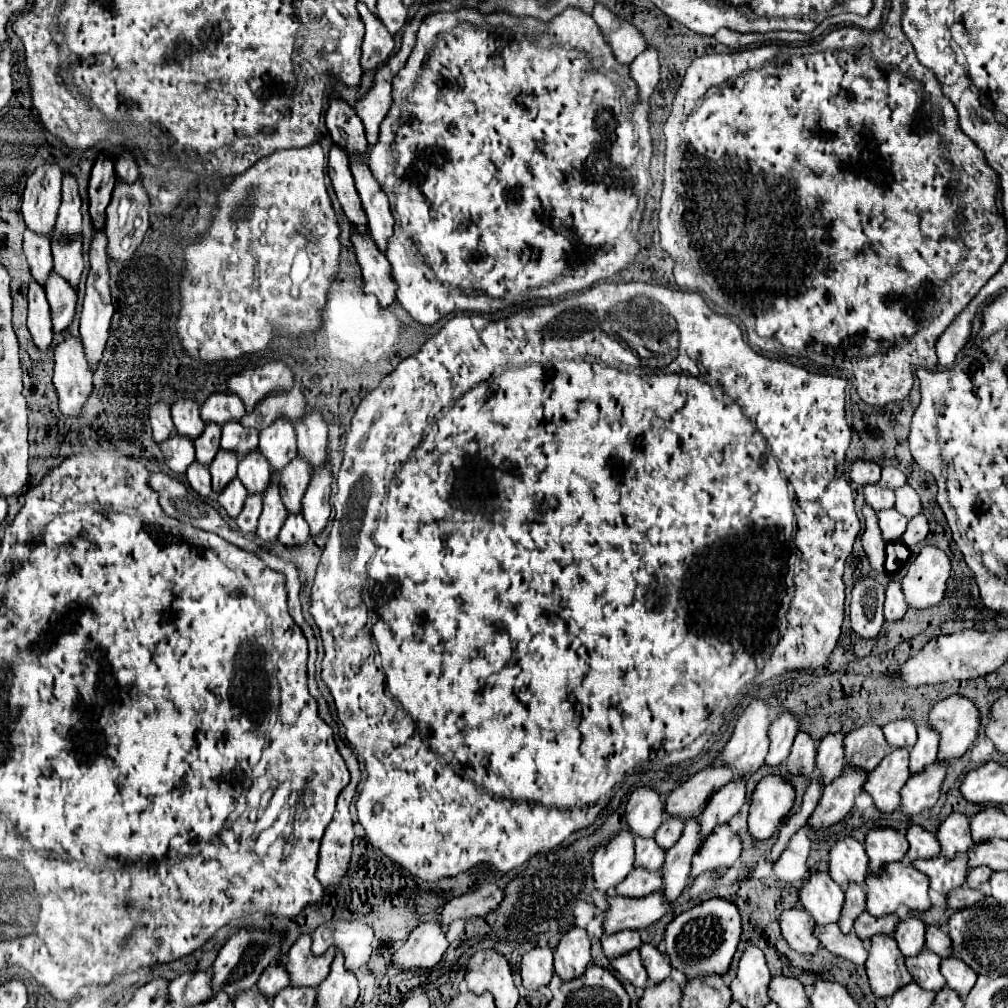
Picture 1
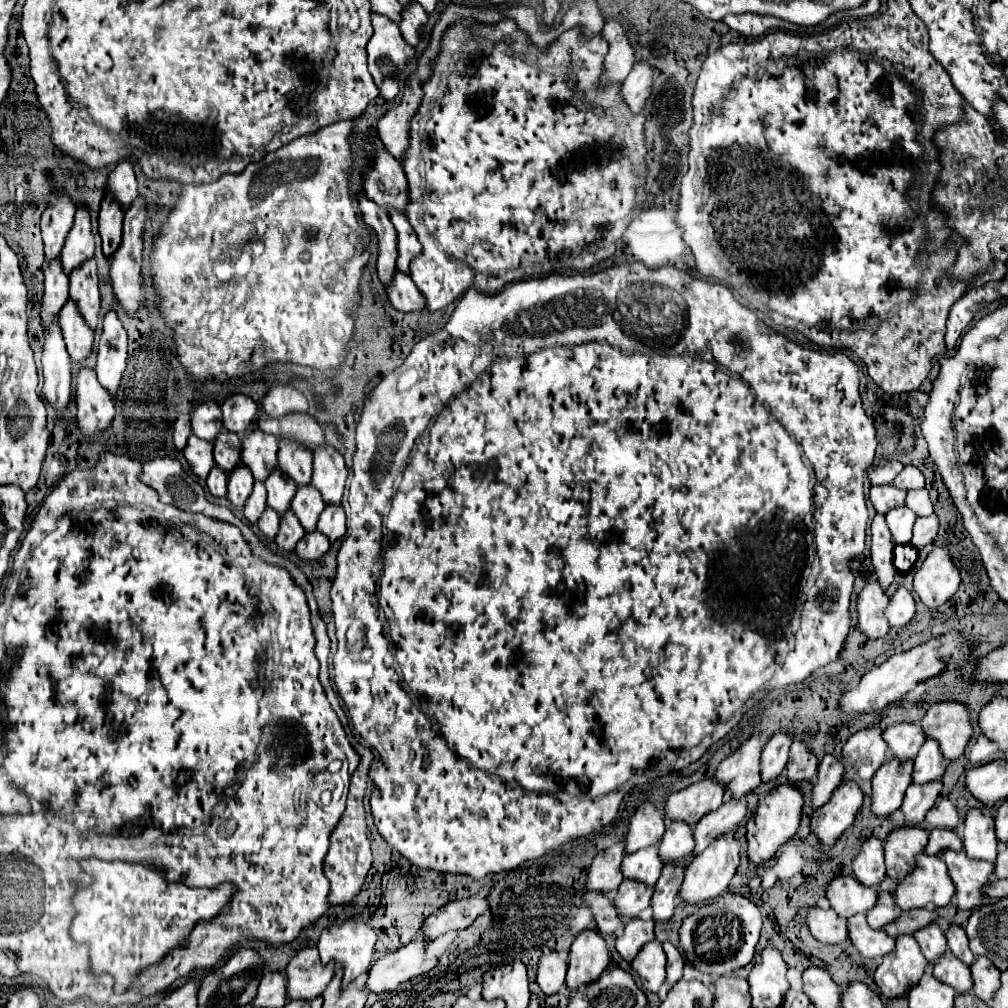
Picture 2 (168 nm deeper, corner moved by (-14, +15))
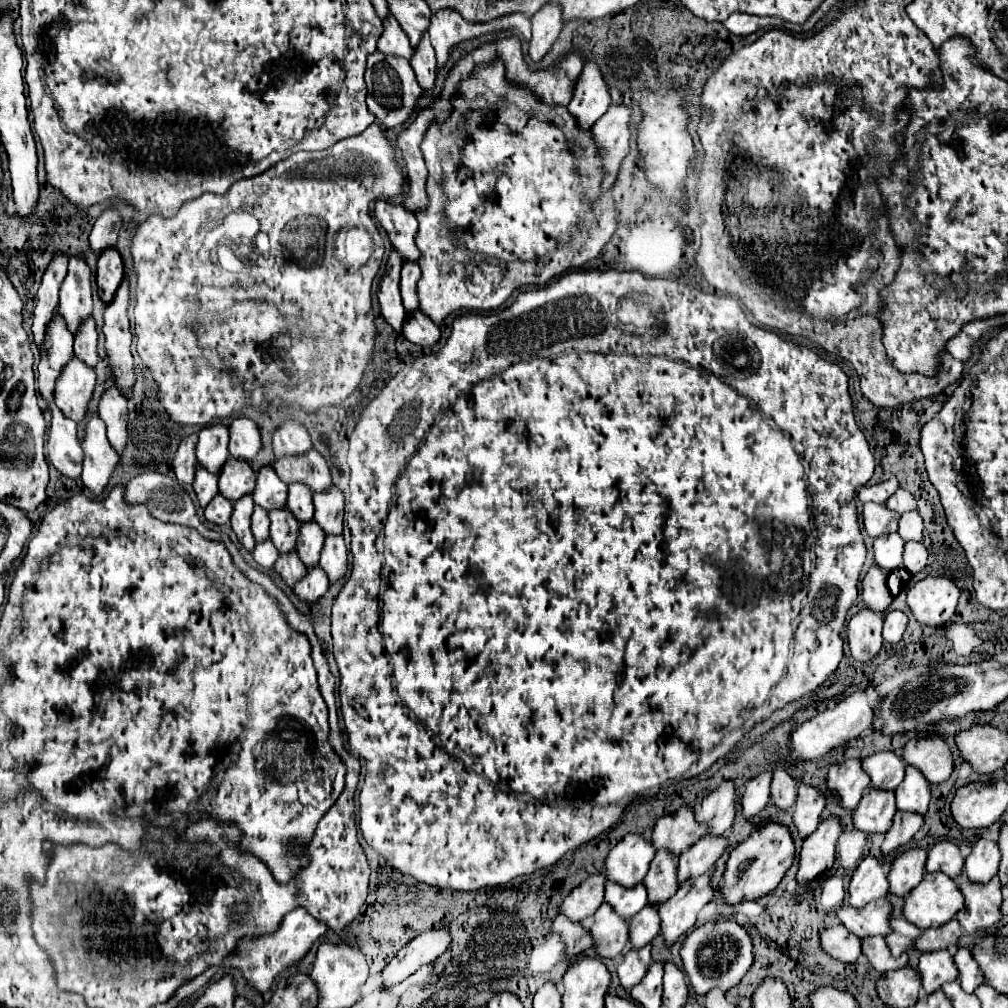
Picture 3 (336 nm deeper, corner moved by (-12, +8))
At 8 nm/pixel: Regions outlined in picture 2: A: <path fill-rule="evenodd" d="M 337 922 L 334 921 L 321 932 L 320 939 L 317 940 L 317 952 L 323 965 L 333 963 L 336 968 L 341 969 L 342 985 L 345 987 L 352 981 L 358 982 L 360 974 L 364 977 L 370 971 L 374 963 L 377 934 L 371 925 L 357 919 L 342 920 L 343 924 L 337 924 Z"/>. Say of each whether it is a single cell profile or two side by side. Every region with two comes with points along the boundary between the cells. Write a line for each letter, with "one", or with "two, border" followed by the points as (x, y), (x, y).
A: one

